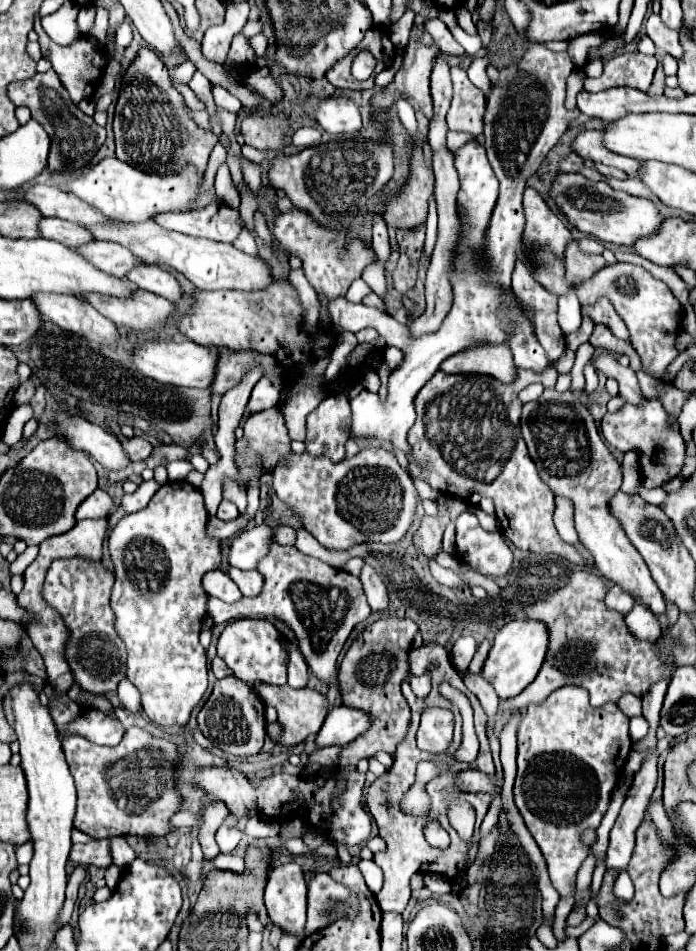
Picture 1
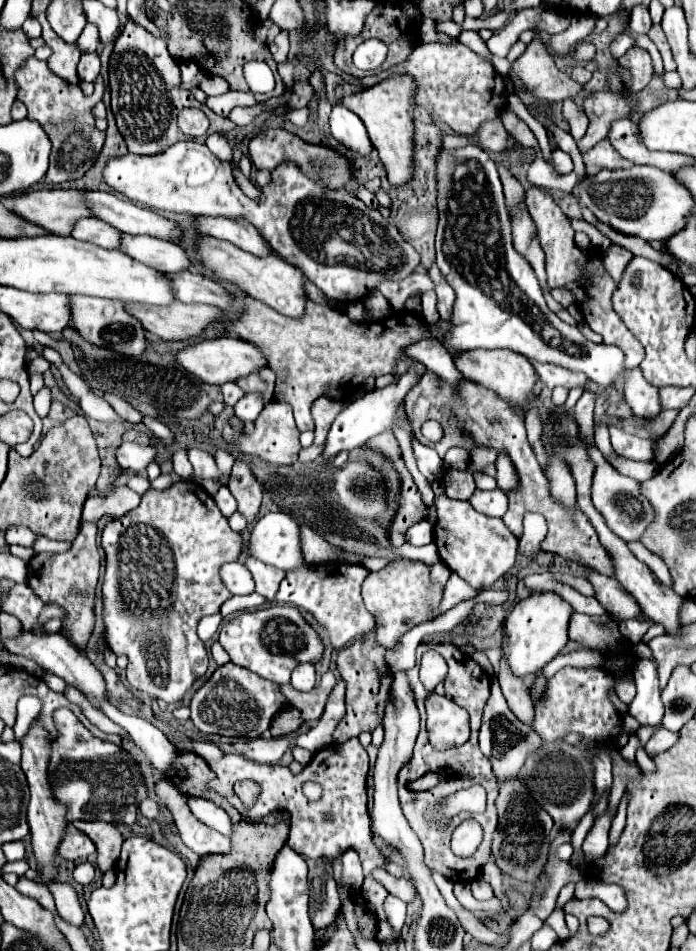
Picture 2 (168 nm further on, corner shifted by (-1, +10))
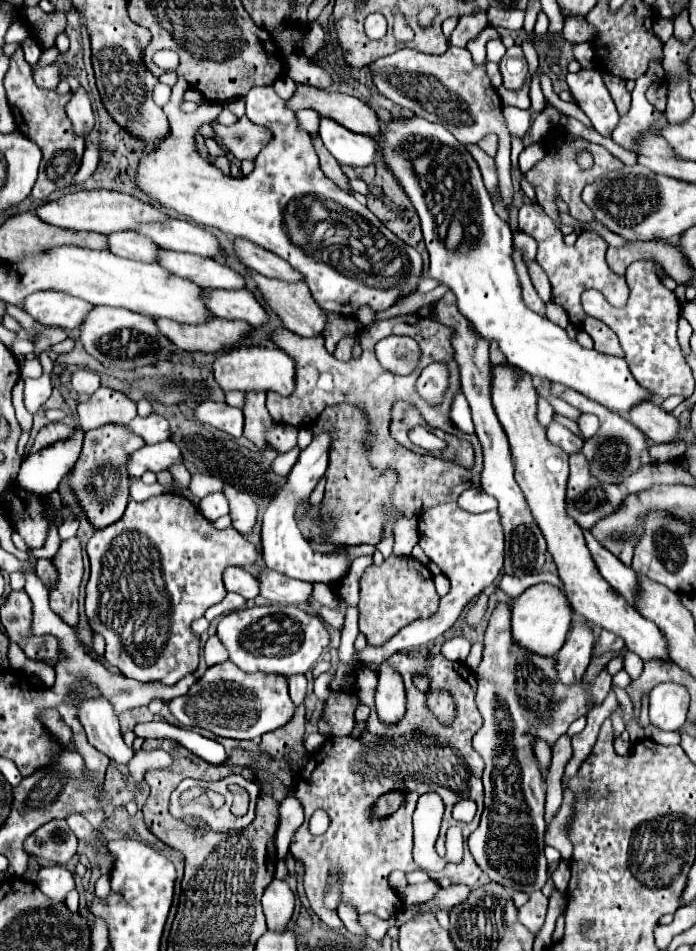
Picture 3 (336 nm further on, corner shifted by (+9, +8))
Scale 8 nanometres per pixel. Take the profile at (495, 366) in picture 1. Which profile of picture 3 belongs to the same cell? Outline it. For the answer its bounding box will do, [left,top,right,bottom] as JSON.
[492,363,668,659]

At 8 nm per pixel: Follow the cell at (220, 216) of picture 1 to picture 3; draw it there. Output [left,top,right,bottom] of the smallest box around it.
[232,237,302,281]

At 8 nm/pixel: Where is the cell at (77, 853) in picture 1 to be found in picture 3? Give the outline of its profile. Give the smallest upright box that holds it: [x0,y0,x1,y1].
[24,819,78,865]

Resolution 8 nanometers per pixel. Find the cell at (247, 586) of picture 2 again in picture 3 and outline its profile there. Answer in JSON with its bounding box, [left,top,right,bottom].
[224,567,258,599]

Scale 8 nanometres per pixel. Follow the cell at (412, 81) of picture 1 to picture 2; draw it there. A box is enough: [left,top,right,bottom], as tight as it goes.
[336,75,416,185]

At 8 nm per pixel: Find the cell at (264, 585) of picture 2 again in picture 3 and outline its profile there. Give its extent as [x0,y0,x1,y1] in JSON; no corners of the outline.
[256,569,312,605]

